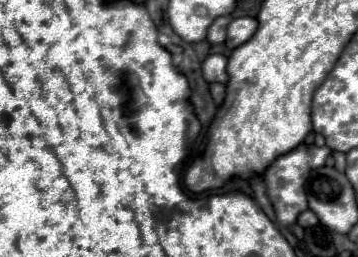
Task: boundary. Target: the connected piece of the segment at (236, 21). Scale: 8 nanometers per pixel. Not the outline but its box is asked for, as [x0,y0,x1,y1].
[225,16,257,50]

